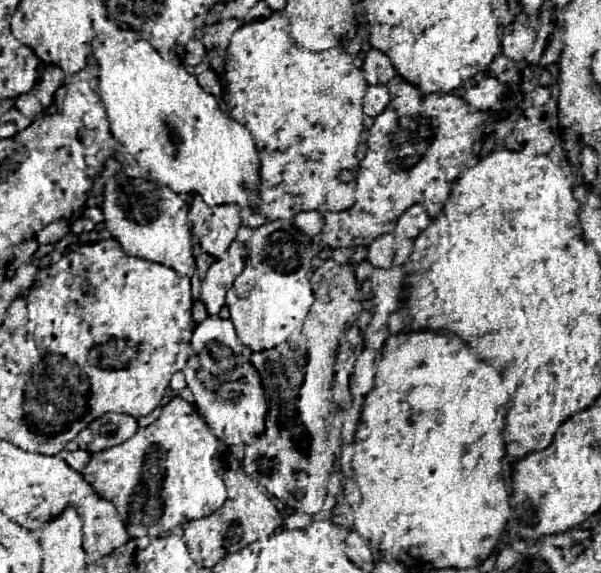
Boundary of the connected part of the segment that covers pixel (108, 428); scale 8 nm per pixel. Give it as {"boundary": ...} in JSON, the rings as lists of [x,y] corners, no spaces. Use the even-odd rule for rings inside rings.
{"boundary":[[[103,414],[91,424],[87,424],[79,434],[77,434],[77,446],[81,450],[87,450],[89,454],[93,452],[103,452],[109,450],[111,446],[117,446],[125,440],[129,440],[139,426],[135,426],[135,418],[127,414]]]}

